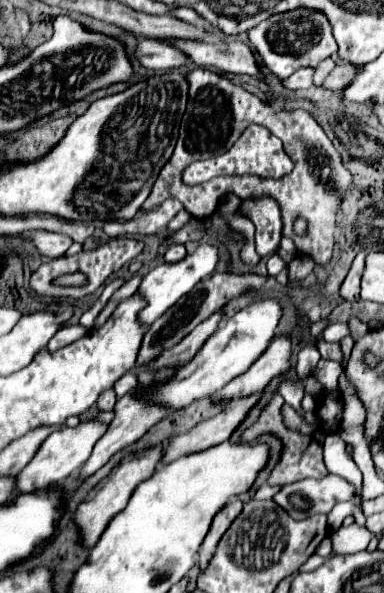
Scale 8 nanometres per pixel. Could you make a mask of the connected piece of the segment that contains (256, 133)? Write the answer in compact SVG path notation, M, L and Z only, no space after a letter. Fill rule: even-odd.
M250 125L240 139L232 145L230 151L221 155L214 155L210 159L199 160L186 167L182 173L182 180L187 185L202 184L221 175L258 175L258 177L272 177L280 179L292 171L292 161L282 149L282 141L274 137L268 129L260 125Z

